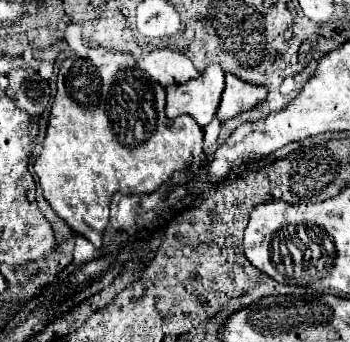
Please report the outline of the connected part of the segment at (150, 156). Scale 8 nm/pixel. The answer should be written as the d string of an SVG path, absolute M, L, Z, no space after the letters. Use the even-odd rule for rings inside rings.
M90 47L86 57L64 59L58 81L56 97L50 111L44 149L34 161L34 171L44 191L44 199L62 217L68 227L86 237L96 249L104 243L104 229L108 225L108 207L112 195L148 195L172 183L174 173L192 177L202 165L202 139L204 133L198 123L182 115L176 121L166 121L164 115L164 87L154 83L134 65L132 55Z

